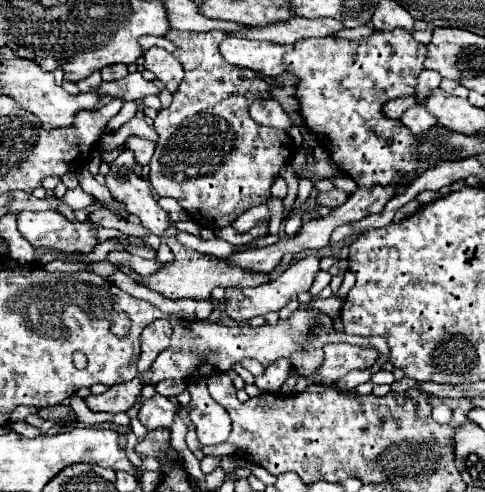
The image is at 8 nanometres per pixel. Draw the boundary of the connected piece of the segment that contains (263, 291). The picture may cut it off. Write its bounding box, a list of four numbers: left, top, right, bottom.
[226,256,320,320]

